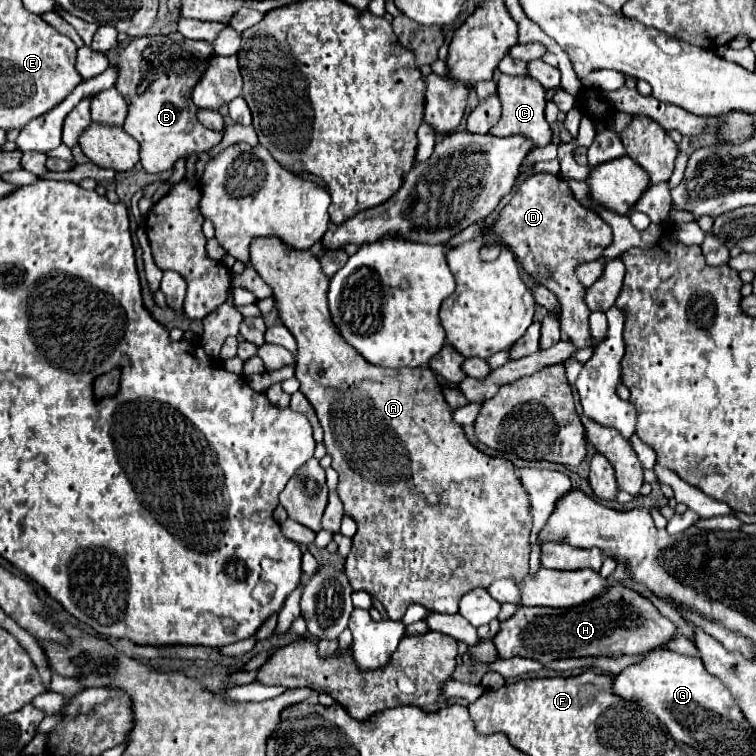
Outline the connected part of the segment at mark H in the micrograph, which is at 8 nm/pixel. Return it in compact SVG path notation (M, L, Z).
M611 582L603 596L579 604L577 608L541 608L541 606L519 606L517 612L501 622L499 634L493 638L501 658L523 656L533 658L541 664L559 658L583 658L583 656L619 656L643 654L665 646L677 636L677 628L667 620L649 598Z

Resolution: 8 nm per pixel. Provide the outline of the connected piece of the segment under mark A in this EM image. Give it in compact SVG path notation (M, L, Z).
M255 238L249 246L249 254L251 254L251 266L257 270L257 274L263 278L263 282L267 282L273 288L273 296L277 300L277 310L279 316L283 320L283 324L291 330L291 334L295 336L299 350L297 350L297 370L295 370L295 378L301 384L301 392L307 396L307 400L311 402L311 406L317 412L317 418L323 426L325 432L325 446L327 446L327 454L333 458L333 468L339 474L339 498L345 506L345 514L351 516L357 522L357 534L353 536L353 546L351 552L345 560L343 572L351 584L353 590L365 590L367 594L371 594L373 598L377 598L391 620L399 620L409 604L421 604L427 610L433 612L445 612L445 614L455 614L457 612L457 604L461 600L463 594L467 594L469 590L477 588L477 586L489 586L493 580L497 578L511 578L511 580L523 580L529 572L529 532L531 532L531 504L529 504L529 496L525 492L525 488L521 486L519 478L515 476L515 468L509 460L505 458L491 458L483 452L479 452L463 434L463 428L457 426L451 418L451 408L447 406L443 394L441 394L441 386L435 378L435 374L423 366L423 368L399 368L399 370L391 370L391 368L379 368L373 366L369 362L365 362L347 342L343 342L343 338L339 336L339 332L335 330L333 322L331 322L331 314L327 310L327 286L329 280L327 276L321 272L321 264L317 260L317 256L313 256L309 250L297 250L291 248L287 244L283 244L279 238Z

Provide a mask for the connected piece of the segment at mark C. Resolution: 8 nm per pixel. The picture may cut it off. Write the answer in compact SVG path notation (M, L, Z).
M501 76L499 82L497 82L497 94L501 98L501 104L503 104L503 114L501 114L501 120L497 122L497 126L493 126L489 130L489 134L493 136L513 136L513 134L521 134L521 136L527 136L535 148L543 148L547 144L553 142L553 130L549 126L549 122L545 120L545 94L547 90L537 82L537 80L531 80L531 78L519 78L519 76Z

